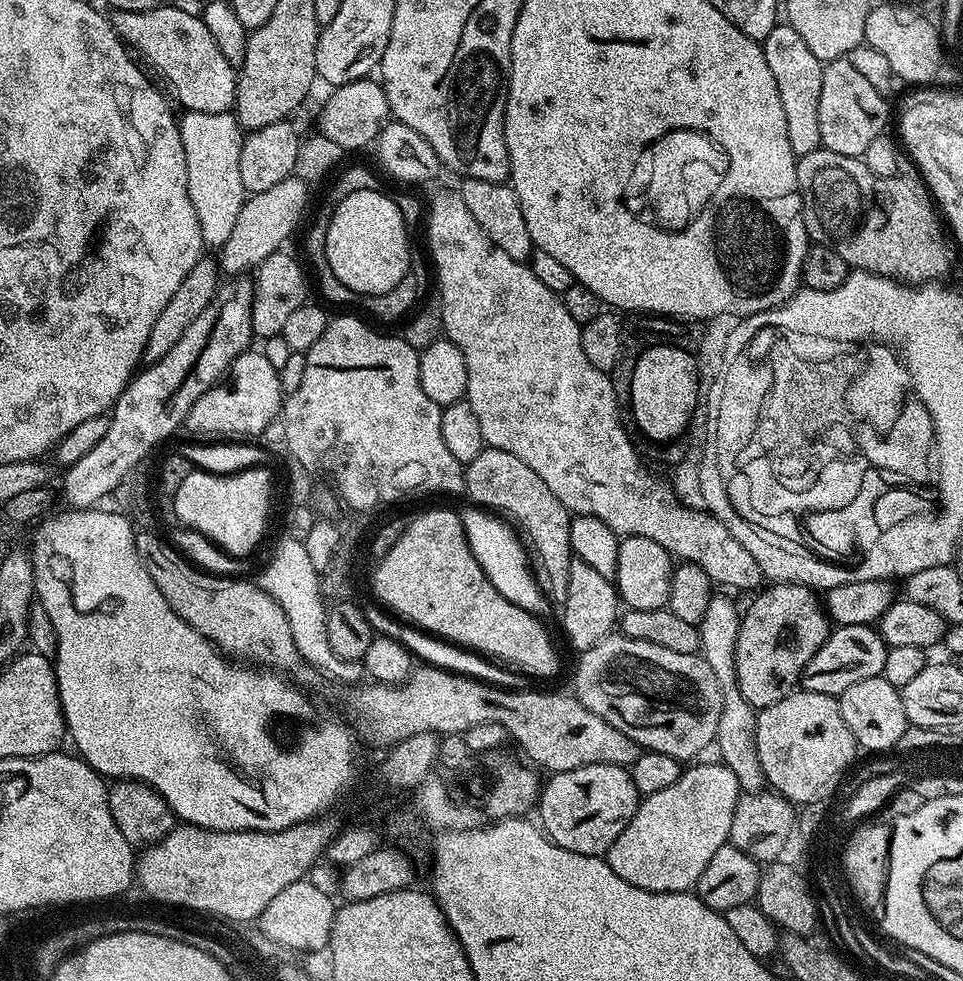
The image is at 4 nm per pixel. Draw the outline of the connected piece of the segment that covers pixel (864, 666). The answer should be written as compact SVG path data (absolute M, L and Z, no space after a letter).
M873 625L833 627L828 633L826 642L818 646L814 658L806 662L800 675L799 687L806 692L839 698L846 689L854 686L854 682L862 682L866 678L881 675L886 666L888 650L888 645Z

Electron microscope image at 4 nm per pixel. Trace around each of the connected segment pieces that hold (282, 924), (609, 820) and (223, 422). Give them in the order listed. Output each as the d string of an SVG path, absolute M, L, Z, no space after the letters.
M309 880L291 883L266 906L258 918L259 931L268 938L292 949L295 953L318 954L329 947L336 904Z
M591 764L578 770L551 773L543 781L538 801L539 823L548 839L553 840L559 848L574 850L574 854L603 857L608 847L626 830L640 806L641 794L634 786L631 771L618 764Z
M249 350L238 354L234 362L228 367L226 375L210 390L190 406L188 416L184 419L183 427L189 428L196 438L256 438L266 430L270 422L277 419L282 412L282 392L280 396L281 373L267 361L263 351Z

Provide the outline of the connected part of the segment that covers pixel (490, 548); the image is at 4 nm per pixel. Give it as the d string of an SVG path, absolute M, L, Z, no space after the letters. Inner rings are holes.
M468 506L468 509L462 512L462 519L470 550L474 558L478 558L486 578L490 578L492 585L507 600L514 602L514 606L532 613L537 618L543 617L543 612L550 607L550 604L530 567L530 556L521 537L499 515L488 510L481 510L476 506ZM528 564L530 569L528 569Z

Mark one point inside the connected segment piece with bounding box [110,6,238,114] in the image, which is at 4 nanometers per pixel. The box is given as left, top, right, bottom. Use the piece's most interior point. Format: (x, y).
(176, 42)

